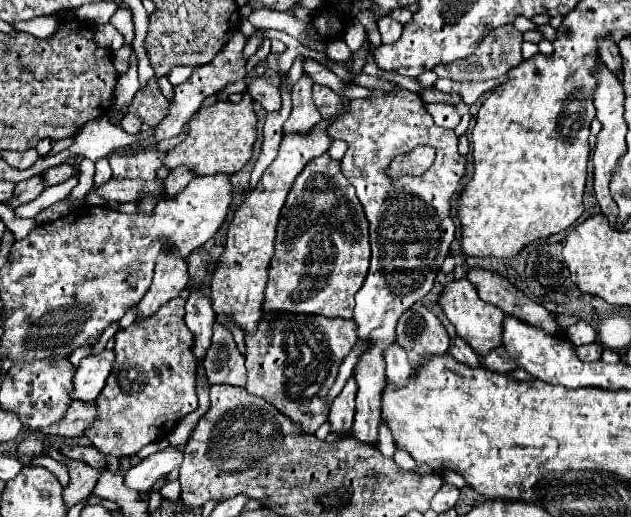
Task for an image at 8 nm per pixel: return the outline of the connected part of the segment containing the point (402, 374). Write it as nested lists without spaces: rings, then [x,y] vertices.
[[[394,341],[388,349],[384,349],[384,361],[386,361],[386,377],[394,385],[406,385],[412,373],[412,365],[406,359],[406,351]]]

